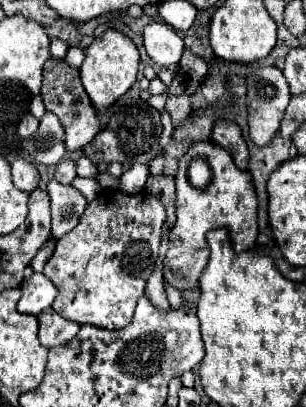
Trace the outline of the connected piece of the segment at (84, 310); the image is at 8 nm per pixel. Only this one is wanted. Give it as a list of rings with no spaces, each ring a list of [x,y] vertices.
[[[100,190],[98,196],[88,202],[78,226],[56,240],[56,250],[44,266],[44,274],[58,288],[58,296],[52,308],[66,320],[78,324],[90,324],[106,330],[124,328],[132,320],[136,302],[144,294],[146,280],[152,274],[154,262],[158,258],[164,220],[166,212],[162,202],[148,190],[138,194],[126,194],[122,190]]]

